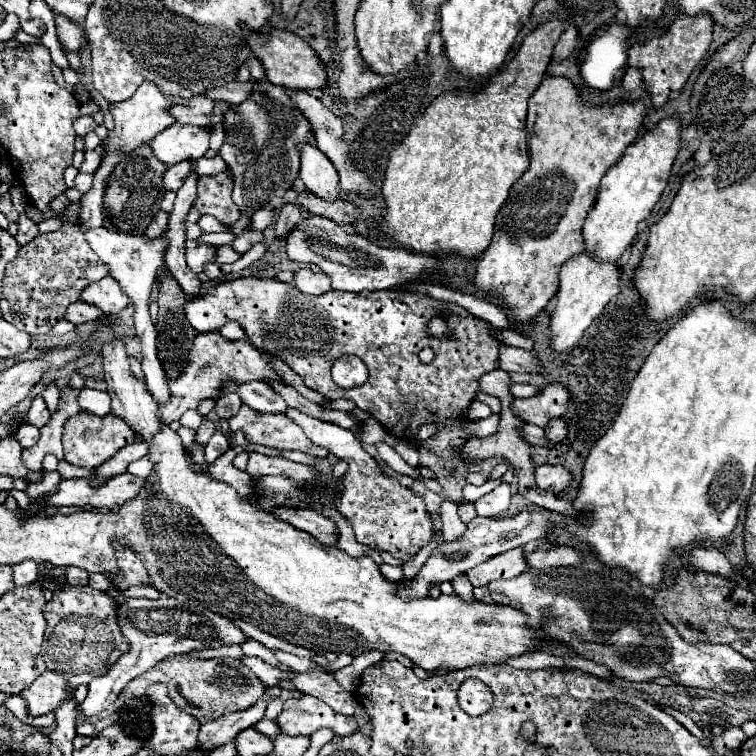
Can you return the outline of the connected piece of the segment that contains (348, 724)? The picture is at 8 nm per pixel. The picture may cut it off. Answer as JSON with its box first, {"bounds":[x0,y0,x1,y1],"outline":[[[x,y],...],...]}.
{"bounds":[275,694,357,736],"outline":[[[301,694],[301,700],[295,700],[291,704],[287,702],[275,722],[281,728],[281,732],[289,736],[311,736],[315,730],[323,726],[333,728],[339,736],[357,730],[357,724],[351,716],[337,714],[323,700],[309,694]]]}

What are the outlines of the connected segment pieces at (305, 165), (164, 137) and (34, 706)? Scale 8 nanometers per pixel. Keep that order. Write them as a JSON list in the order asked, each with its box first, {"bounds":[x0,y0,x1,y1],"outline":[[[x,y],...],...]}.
[{"bounds":[297,142,339,200],"outline":[[[307,142],[299,144],[297,150],[301,154],[299,178],[303,180],[307,190],[321,198],[335,200],[335,196],[339,196],[339,176],[335,174],[335,166],[331,164],[331,160],[323,156],[317,146]]]},{"bounds":[149,124,209,166],"outline":[[[171,124],[149,140],[155,158],[167,166],[187,158],[201,158],[209,148],[209,130],[199,126]]]},{"bounds":[21,670,65,718],"outline":[[[45,670],[29,688],[21,692],[21,698],[27,702],[27,714],[35,718],[55,710],[65,698],[65,692],[65,680],[59,674]]]}]

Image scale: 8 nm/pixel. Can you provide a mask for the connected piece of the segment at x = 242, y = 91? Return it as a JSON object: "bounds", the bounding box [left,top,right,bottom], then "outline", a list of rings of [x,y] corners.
{"bounds":[203,80,253,104],"outline":[[[249,80],[249,82],[245,82],[245,84],[239,84],[239,82],[229,82],[229,84],[223,84],[221,88],[213,88],[213,90],[209,90],[209,92],[205,92],[203,96],[207,96],[207,98],[213,98],[213,100],[219,100],[219,98],[223,98],[223,100],[227,100],[229,104],[241,104],[245,98],[247,98],[247,94],[249,94],[249,90],[253,88],[253,82]]]}

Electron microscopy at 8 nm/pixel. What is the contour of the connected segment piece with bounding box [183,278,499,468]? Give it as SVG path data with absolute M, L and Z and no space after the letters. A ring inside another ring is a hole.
M237 278L237 280L221 282L209 288L209 292L203 296L187 298L183 310L185 310L185 318L191 322L191 326L197 332L219 330L229 320L239 322L249 342L255 348L271 356L277 356L277 358L285 352L285 364L293 368L305 380L309 388L313 388L315 392L323 394L329 400L337 400L337 398L353 400L357 408L373 414L373 418L379 420L397 438L415 436L421 424L427 424L427 422L439 424L445 430L429 438L425 446L431 450L437 450L437 454L445 458L445 468L453 466L449 460L451 452L455 448L461 448L463 442L469 438L469 434L459 428L457 414L463 412L473 402L473 396L479 392L477 380L485 372L495 368L497 348L499 348L499 342L489 334L487 322L467 314L467 310L463 310L461 306L441 304L433 298L427 298L427 294L415 294L407 290L377 290L377 292L359 292L359 294L331 290L321 296L307 296L307 294L301 294L295 286L273 280L273 278L271 280L269 278ZM435 314L441 314L447 320L451 320L451 338L443 338L443 342L427 338L427 334L423 334L423 326L427 326L427 318L433 318ZM425 346L433 348L435 352L435 358L431 364L423 364L419 360L419 352ZM343 354L355 354L367 364L369 378L363 386L343 390L331 380L331 366Z

